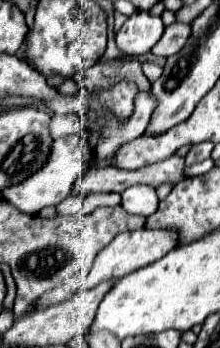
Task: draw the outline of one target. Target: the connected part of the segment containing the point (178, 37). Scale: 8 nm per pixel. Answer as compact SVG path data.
M175 22L175 24L171 24L171 26L165 28L161 40L153 46L151 52L155 56L165 56L165 58L173 56L173 54L177 54L183 48L183 44L187 42L187 38L189 38L189 24Z

